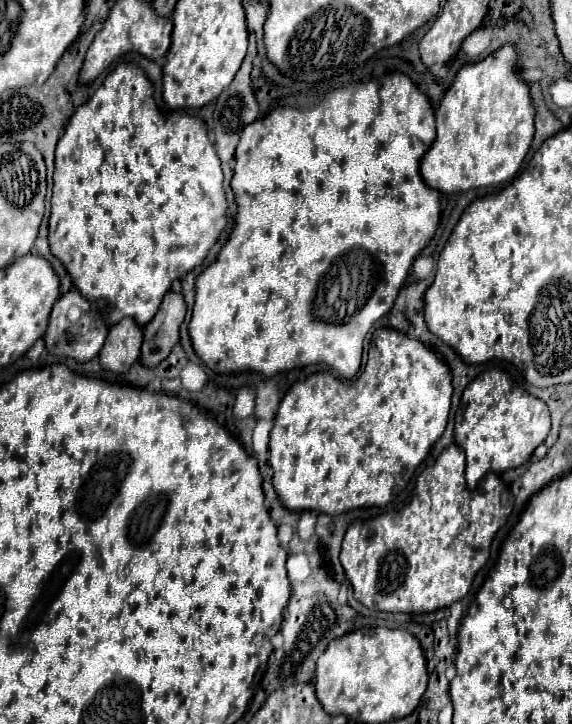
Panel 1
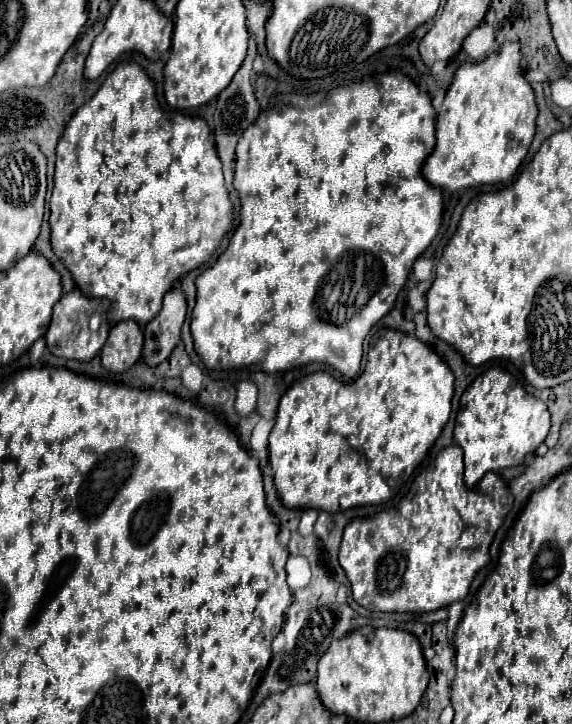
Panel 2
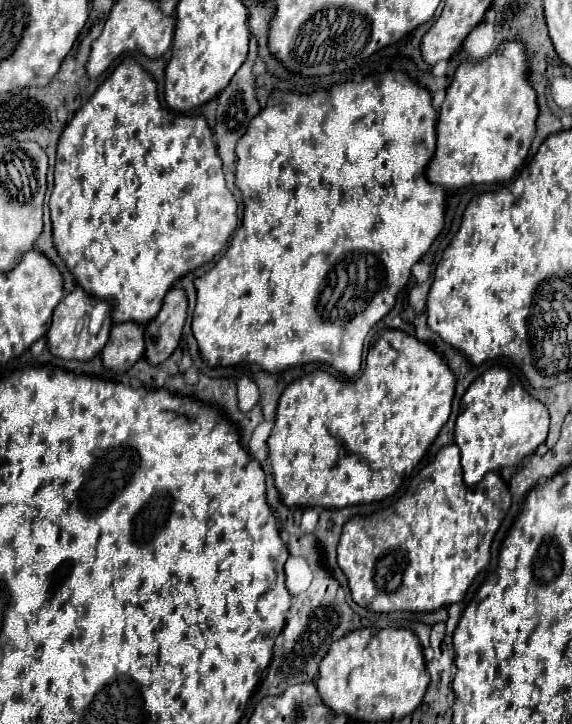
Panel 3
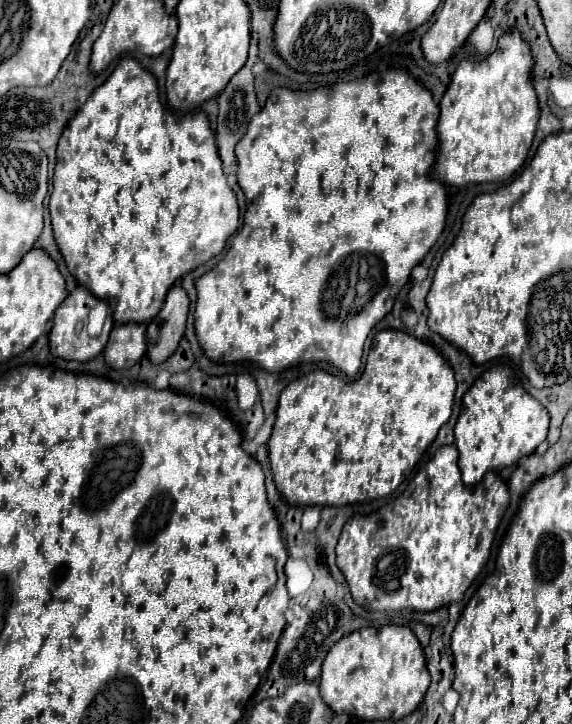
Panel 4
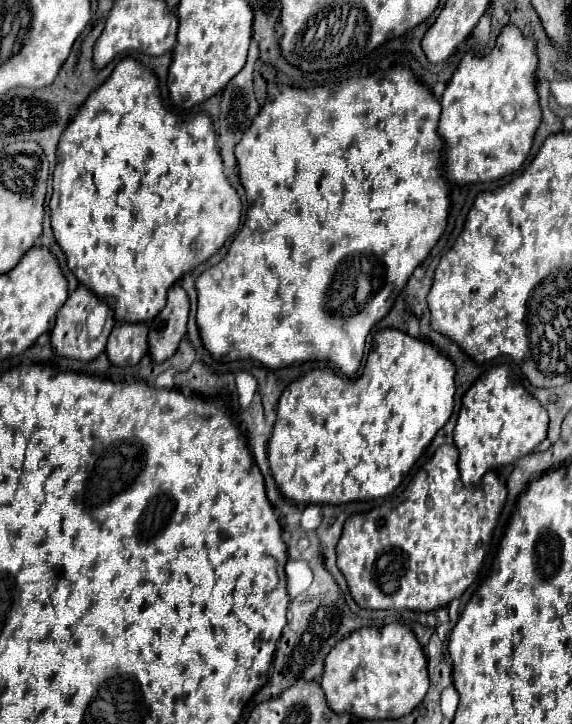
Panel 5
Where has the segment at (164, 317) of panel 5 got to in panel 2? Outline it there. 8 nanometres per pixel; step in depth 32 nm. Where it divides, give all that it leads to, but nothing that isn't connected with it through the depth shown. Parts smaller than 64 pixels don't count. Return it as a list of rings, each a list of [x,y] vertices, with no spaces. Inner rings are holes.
[[[170,290],[164,296],[156,318],[144,328],[142,360],[148,366],[158,366],[180,342],[180,328],[186,318],[186,298],[182,290]]]

